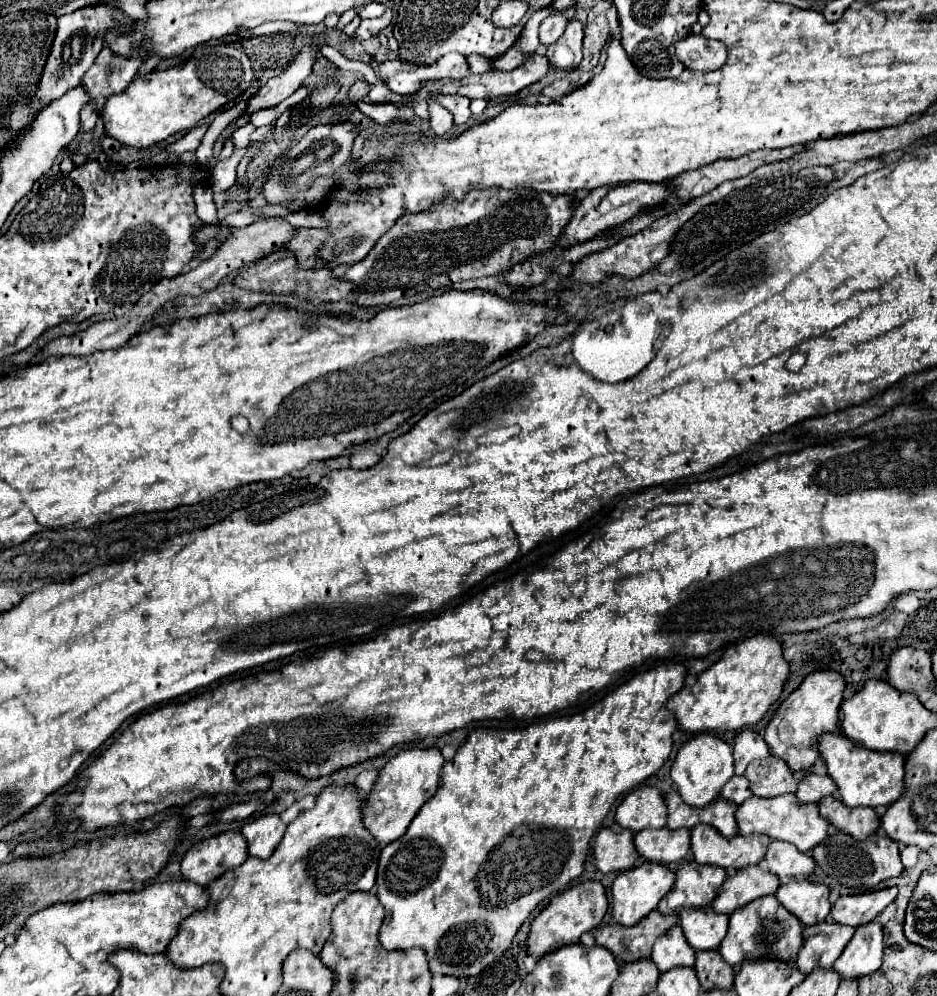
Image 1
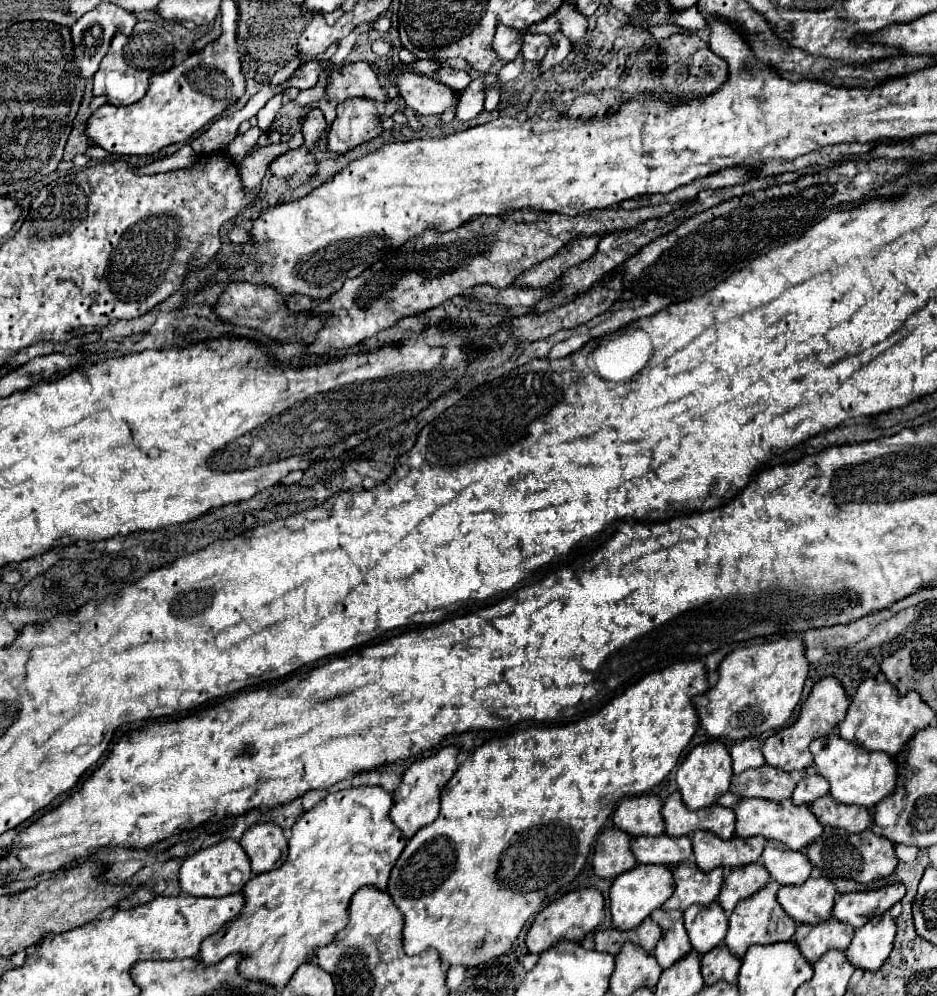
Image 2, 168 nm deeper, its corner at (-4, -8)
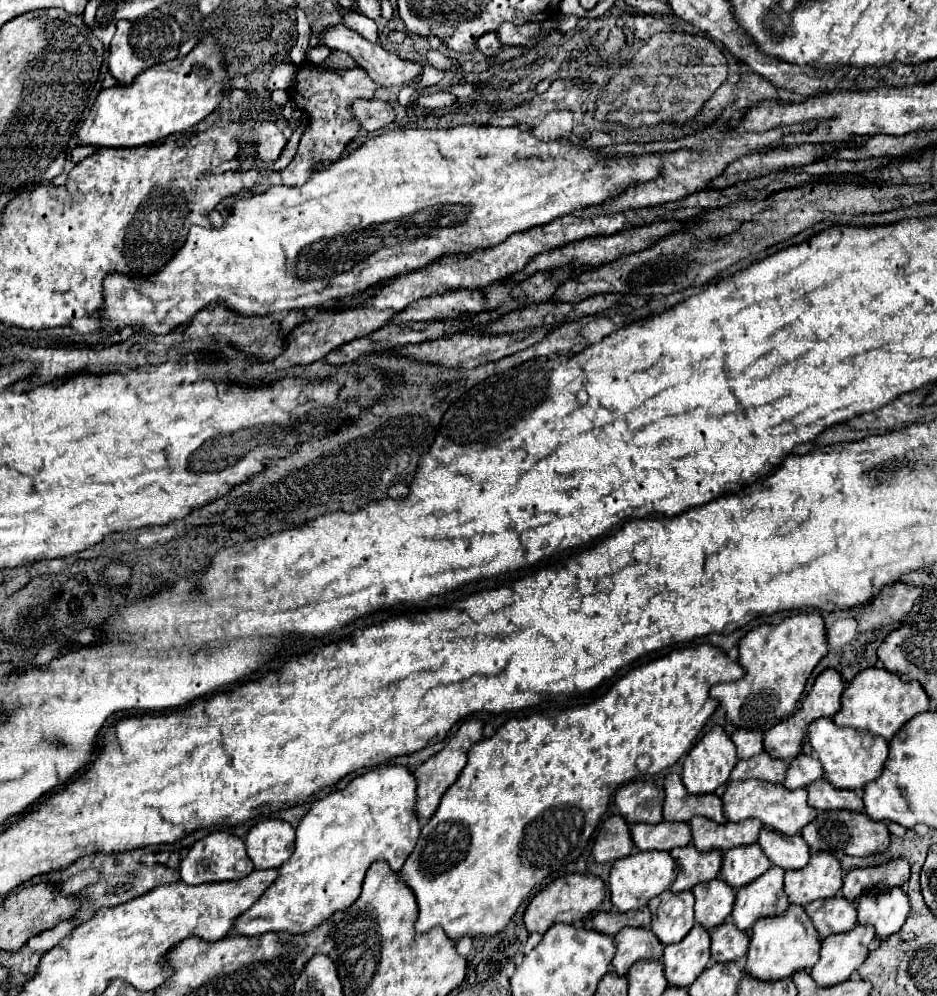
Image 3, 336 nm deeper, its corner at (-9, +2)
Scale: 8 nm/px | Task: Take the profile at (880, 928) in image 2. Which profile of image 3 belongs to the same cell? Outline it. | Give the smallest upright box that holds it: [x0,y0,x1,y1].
[856,889,910,941]

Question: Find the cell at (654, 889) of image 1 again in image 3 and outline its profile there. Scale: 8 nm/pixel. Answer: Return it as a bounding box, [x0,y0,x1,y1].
[610,851,676,913]

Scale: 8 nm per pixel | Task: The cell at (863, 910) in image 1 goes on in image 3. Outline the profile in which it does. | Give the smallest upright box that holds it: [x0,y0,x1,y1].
[842,859,910,903]

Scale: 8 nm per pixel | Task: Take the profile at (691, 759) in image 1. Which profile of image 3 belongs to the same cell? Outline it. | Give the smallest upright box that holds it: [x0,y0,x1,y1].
[682,727,736,795]

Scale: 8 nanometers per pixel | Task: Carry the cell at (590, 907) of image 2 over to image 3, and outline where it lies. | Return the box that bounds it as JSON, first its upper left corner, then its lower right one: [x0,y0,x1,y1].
[524,873,606,933]

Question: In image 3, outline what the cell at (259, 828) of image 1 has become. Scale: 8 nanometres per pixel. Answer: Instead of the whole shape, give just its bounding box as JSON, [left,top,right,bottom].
[246,819,294,869]

